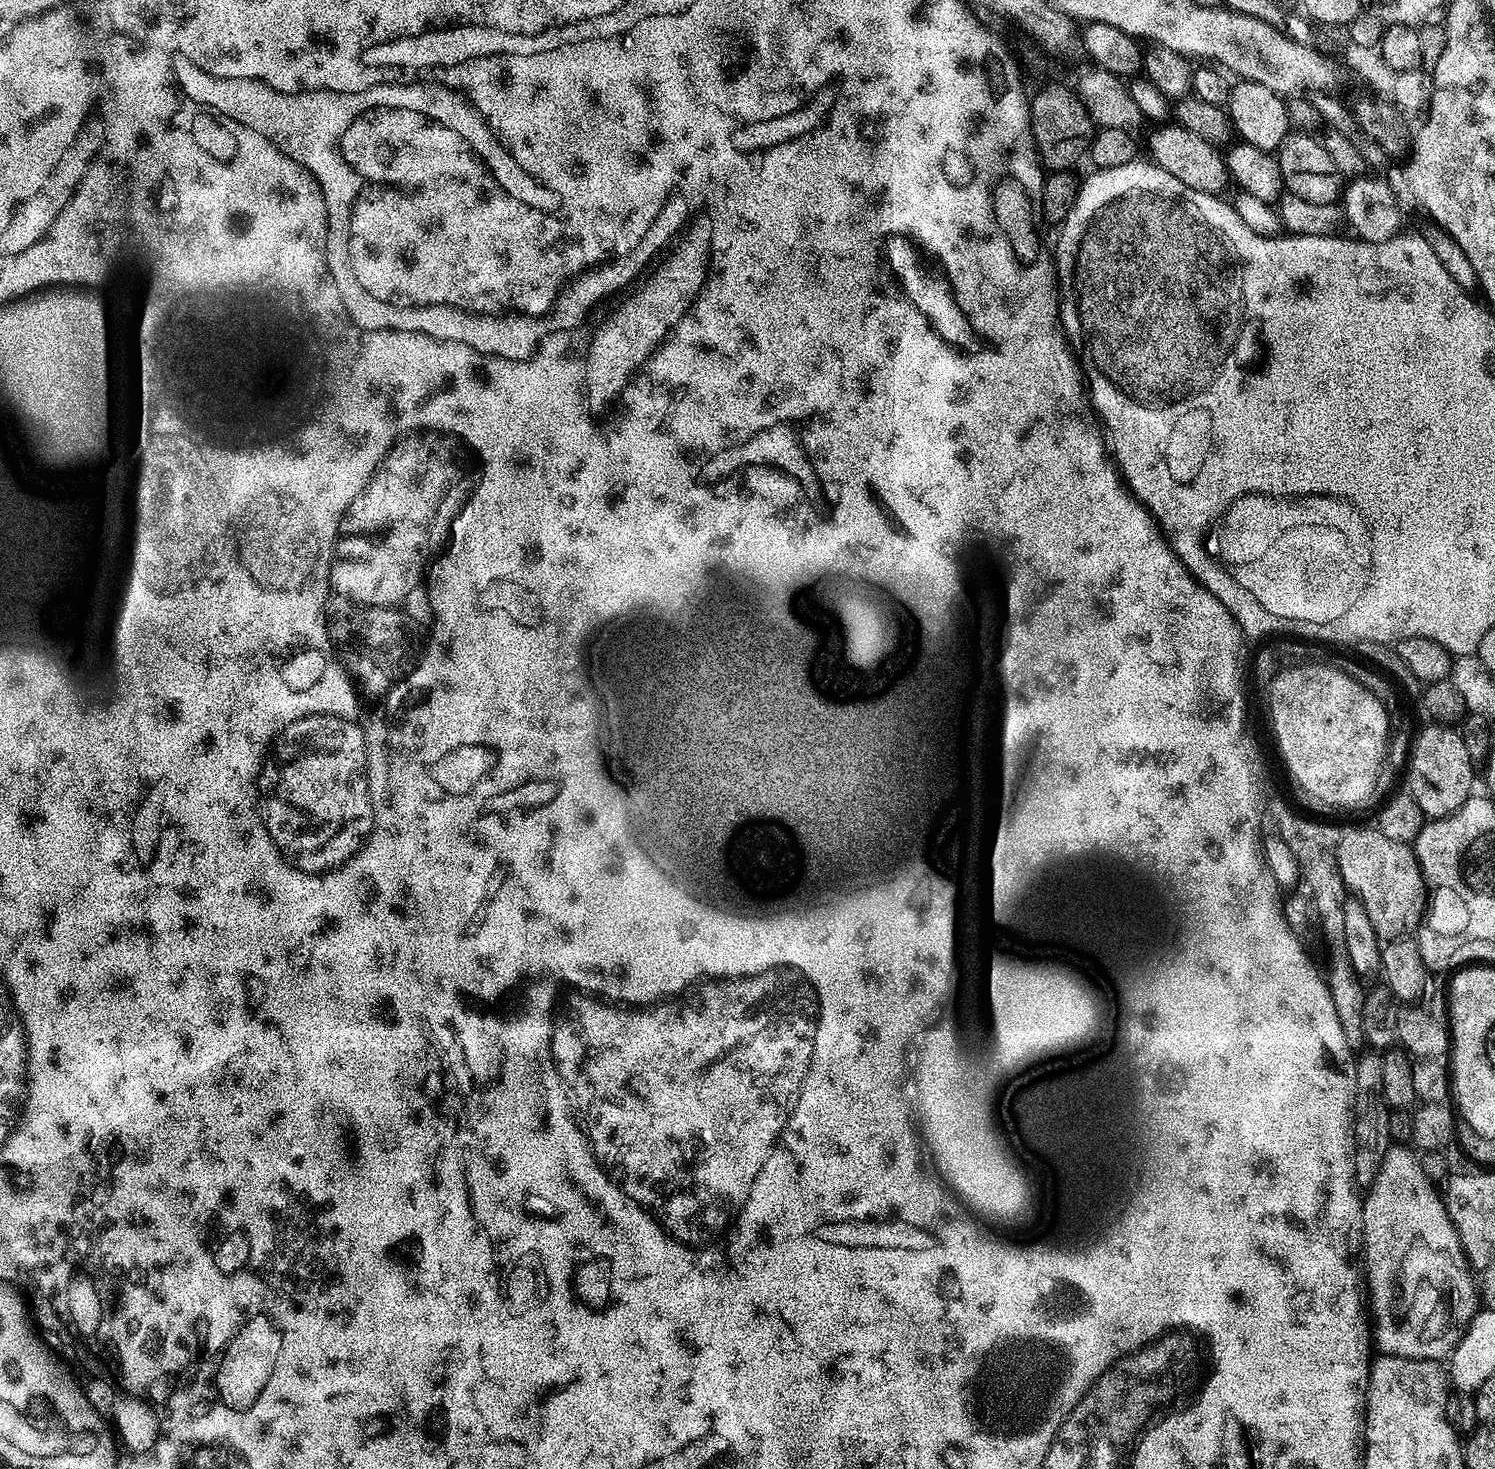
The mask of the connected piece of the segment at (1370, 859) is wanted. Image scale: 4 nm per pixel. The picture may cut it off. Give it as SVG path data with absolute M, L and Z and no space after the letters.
M1376 826L1352 828L1349 832L1344 830L1338 842L1337 864L1347 891L1362 902L1366 915L1370 917L1370 926L1374 926L1381 941L1402 940L1411 937L1419 929L1428 907L1428 887L1424 884L1424 875L1412 844L1386 838L1386 834L1382 834Z

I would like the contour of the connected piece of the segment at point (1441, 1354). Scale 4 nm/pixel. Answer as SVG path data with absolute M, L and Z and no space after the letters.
M1393 1146L1388 1149L1386 1158L1382 1160L1382 1170L1378 1172L1371 1187L1366 1190L1362 1200L1362 1226L1364 1227L1364 1238L1362 1241L1362 1268L1366 1273L1366 1286L1372 1290L1373 1302L1370 1302L1370 1310L1376 1314L1377 1328L1374 1328L1374 1344L1380 1347L1379 1351L1386 1356L1397 1356L1398 1358L1414 1358L1415 1360L1439 1360L1443 1361L1456 1347L1460 1336L1466 1330L1468 1323L1472 1321L1472 1315L1478 1310L1478 1284L1470 1271L1470 1265L1464 1257L1462 1244L1454 1226L1448 1218L1444 1201L1437 1185L1426 1174L1420 1165L1420 1156L1411 1147Z

